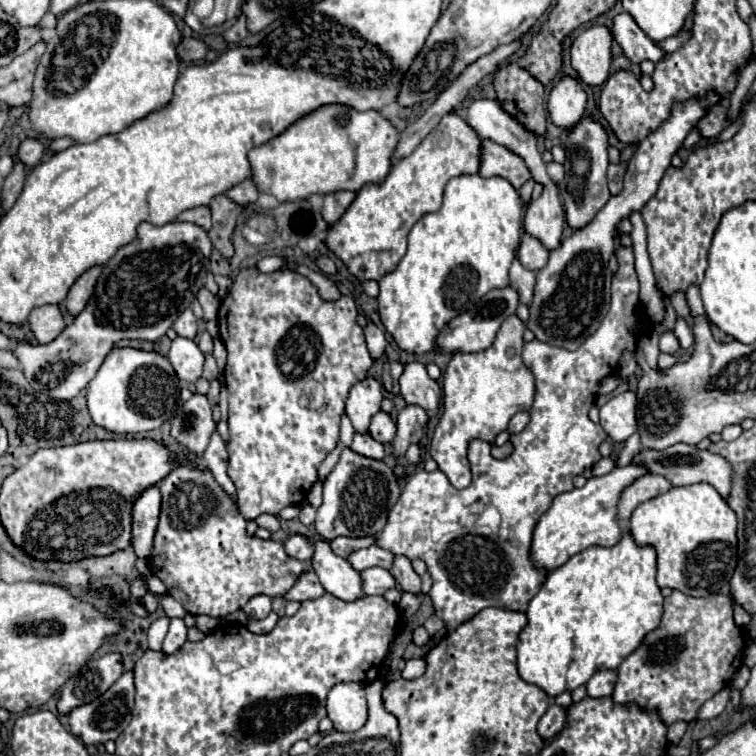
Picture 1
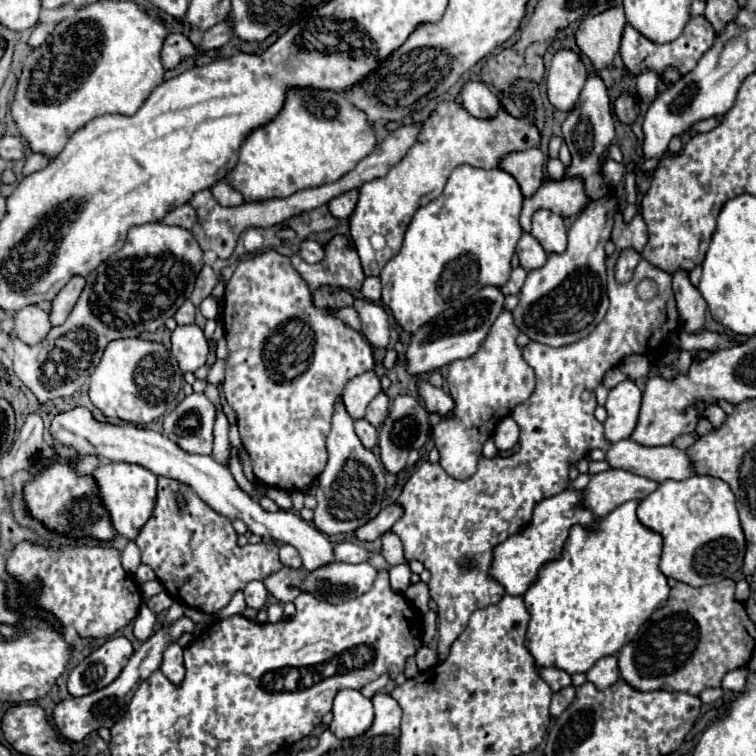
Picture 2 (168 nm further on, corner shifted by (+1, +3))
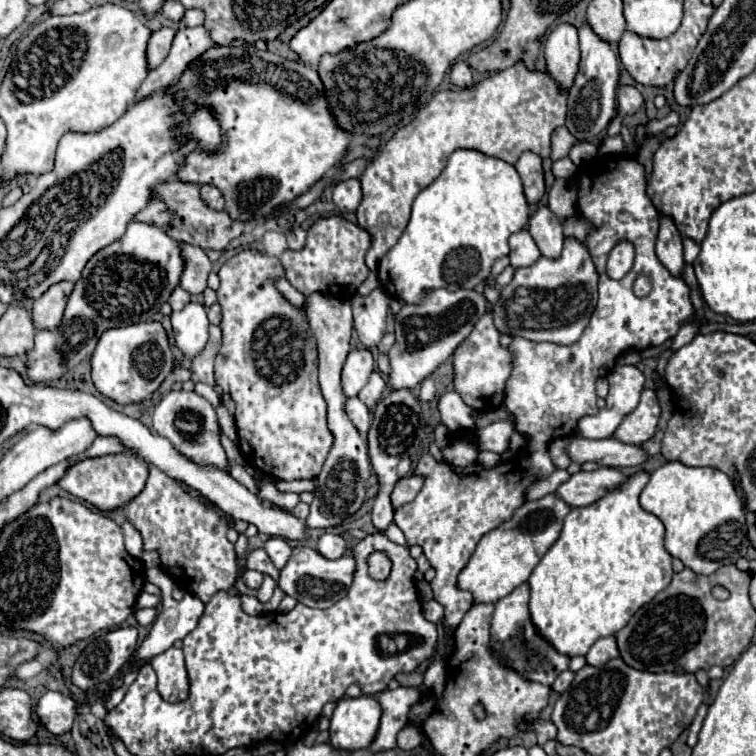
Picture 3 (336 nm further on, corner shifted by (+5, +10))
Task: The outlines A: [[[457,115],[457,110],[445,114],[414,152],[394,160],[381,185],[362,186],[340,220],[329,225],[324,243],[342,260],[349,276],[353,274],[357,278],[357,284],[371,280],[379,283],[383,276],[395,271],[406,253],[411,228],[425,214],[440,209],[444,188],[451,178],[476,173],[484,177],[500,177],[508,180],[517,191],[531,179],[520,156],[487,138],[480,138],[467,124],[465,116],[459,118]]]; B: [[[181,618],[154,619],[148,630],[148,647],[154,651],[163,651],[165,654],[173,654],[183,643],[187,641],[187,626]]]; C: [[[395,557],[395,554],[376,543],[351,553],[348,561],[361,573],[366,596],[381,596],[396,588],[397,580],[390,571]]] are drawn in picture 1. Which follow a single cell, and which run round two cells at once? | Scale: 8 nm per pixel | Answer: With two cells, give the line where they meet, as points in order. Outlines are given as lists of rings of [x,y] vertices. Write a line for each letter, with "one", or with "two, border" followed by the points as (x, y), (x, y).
A: two, border (481, 138), (480, 155), (478, 172)
B: two, border (170, 618), (161, 644), (162, 650)
C: two, border (389, 569), (374, 566), (363, 569), (360, 572)

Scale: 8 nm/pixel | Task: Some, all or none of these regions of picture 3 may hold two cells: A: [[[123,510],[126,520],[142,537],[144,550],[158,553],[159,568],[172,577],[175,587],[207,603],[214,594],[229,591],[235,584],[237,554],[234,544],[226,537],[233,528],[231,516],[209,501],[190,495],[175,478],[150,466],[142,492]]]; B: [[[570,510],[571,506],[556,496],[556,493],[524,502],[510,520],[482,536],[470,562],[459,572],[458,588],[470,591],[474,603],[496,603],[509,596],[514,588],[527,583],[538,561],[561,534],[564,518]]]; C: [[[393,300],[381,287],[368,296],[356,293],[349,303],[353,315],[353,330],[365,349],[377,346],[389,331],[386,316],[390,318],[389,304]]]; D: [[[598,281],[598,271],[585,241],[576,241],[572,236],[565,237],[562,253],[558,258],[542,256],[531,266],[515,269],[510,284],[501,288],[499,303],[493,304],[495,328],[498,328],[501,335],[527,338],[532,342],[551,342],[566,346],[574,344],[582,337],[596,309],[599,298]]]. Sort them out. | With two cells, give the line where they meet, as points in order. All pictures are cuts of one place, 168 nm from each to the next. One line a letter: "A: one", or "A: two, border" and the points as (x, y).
A: one
B: one
C: one
D: one

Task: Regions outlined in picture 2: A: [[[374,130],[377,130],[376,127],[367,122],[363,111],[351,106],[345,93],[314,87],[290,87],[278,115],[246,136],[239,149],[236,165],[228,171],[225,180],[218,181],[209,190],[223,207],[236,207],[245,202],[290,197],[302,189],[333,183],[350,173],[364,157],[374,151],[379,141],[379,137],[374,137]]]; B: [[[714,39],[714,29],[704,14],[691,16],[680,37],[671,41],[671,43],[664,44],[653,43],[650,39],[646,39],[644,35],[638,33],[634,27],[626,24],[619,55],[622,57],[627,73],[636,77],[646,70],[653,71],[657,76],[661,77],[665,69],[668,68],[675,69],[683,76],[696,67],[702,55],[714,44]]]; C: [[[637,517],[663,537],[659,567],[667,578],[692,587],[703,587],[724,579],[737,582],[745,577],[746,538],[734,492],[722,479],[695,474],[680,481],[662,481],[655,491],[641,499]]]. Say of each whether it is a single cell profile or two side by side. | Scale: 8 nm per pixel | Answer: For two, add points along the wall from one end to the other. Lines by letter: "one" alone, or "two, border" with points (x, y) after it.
A: two, border (224, 180), (241, 194), (244, 202)
B: one
C: one

